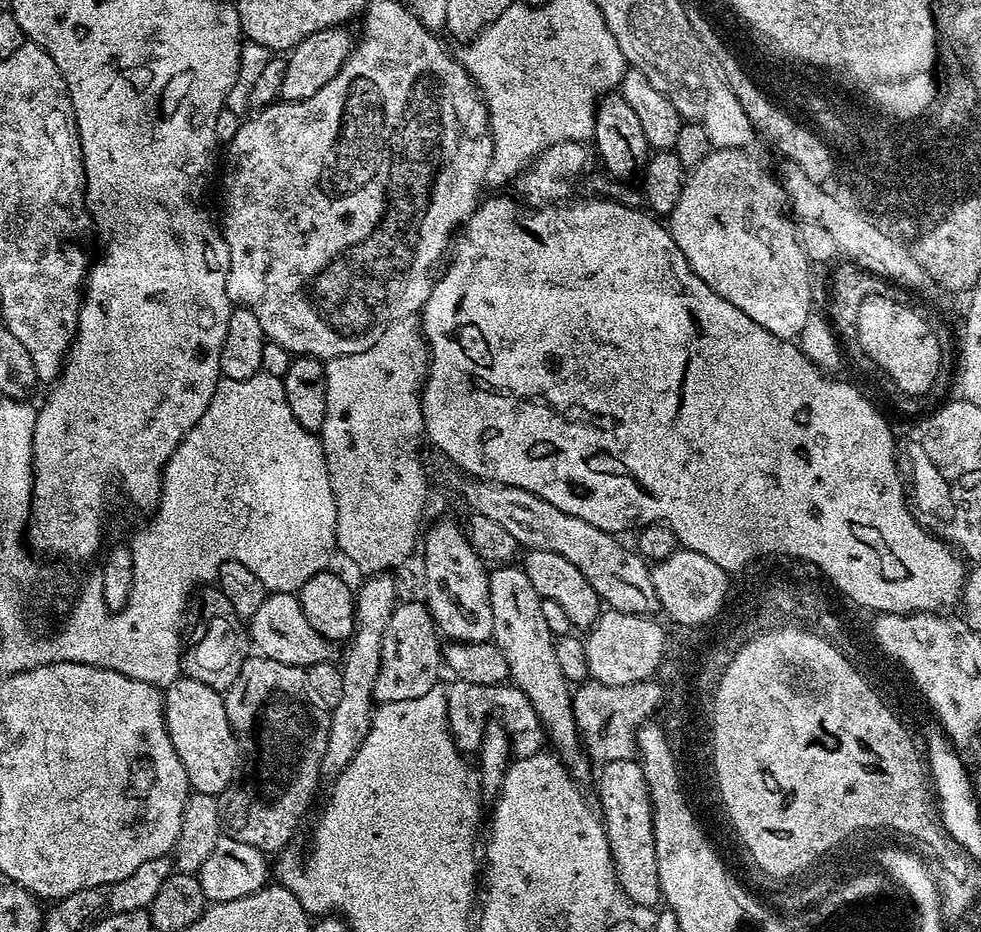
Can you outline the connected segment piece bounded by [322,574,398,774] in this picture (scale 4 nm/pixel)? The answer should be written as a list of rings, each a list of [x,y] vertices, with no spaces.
[[[388,574],[369,575],[365,579],[368,581],[355,593],[357,626],[347,645],[348,657],[345,658],[344,664],[342,663],[342,699],[330,713],[328,722],[328,745],[322,765],[325,773],[338,773],[352,761],[372,724],[374,711],[372,691],[380,669],[384,627],[398,603],[396,584],[390,577],[391,575]]]

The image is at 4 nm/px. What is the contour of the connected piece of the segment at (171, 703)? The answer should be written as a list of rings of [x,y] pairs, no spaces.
[[[186,675],[167,685],[163,693],[164,724],[178,758],[182,758],[191,791],[214,797],[227,793],[241,771],[242,753],[240,742],[230,726],[230,718],[226,718],[223,695]]]

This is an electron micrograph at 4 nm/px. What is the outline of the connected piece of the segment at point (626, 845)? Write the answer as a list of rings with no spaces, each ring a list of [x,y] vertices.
[[[639,759],[615,760],[603,765],[600,772],[600,804],[598,812],[604,822],[604,833],[612,851],[612,864],[616,867],[616,883],[636,904],[648,908],[660,904],[658,854],[654,846],[652,800],[648,796],[648,783]]]

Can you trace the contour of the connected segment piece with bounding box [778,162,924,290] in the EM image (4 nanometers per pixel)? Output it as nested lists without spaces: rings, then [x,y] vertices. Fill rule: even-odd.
[[[788,162],[781,163],[778,168],[778,179],[788,196],[790,212],[793,217],[802,216],[808,221],[815,221],[817,226],[822,226],[834,237],[837,249],[844,252],[851,263],[863,268],[866,272],[871,272],[877,278],[885,276],[888,280],[893,280],[896,284],[901,284],[906,290],[912,290],[917,285],[921,285],[924,280],[920,268],[913,264],[907,252],[900,248],[899,244],[893,244],[888,237],[881,236],[880,232],[864,223],[861,215],[849,211],[837,204],[832,197],[824,196],[820,192],[820,185],[810,178],[806,178],[806,170],[802,170],[796,164]]]

